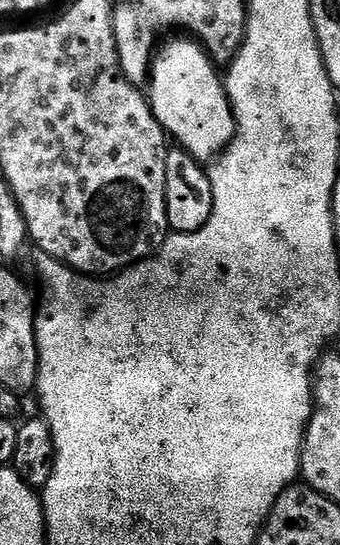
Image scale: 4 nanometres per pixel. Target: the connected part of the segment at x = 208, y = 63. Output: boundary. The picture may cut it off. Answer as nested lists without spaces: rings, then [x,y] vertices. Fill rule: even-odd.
[[[185,40],[189,41],[169,41],[156,50],[147,82],[147,100],[161,128],[180,148],[186,149],[197,161],[212,163],[233,144],[237,124],[233,118],[233,109],[229,106],[229,95],[225,92],[222,74],[217,74],[218,66],[200,41]]]

